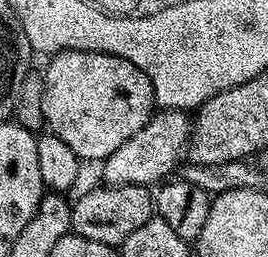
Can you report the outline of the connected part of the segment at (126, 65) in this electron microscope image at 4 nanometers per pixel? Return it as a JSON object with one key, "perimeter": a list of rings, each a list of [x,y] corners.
{"perimeter":[[[59,51],[48,63],[49,68],[43,71],[45,127],[82,161],[111,157],[155,114],[147,73],[123,57],[94,51]]]}

